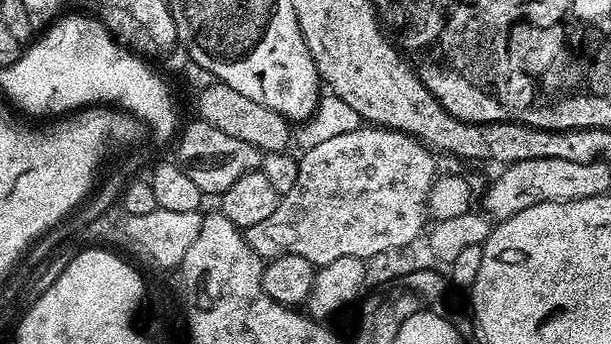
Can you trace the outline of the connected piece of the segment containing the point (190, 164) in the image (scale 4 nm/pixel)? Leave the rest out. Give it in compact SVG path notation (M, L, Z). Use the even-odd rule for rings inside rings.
M196 117L193 120L193 123L185 122L179 132L174 159L205 196L223 195L226 189L230 189L230 185L234 185L234 181L238 181L238 177L261 166L262 152L259 148L252 147L246 141L216 129L214 125L208 124L202 118Z

